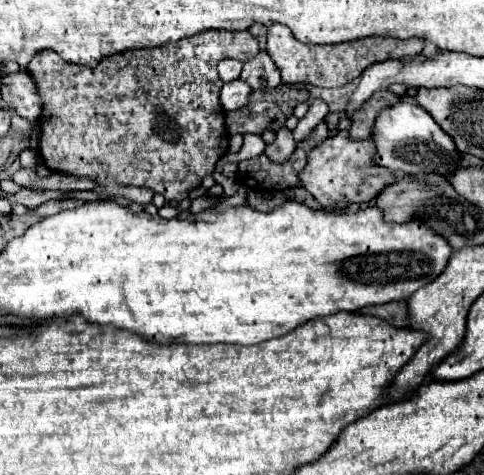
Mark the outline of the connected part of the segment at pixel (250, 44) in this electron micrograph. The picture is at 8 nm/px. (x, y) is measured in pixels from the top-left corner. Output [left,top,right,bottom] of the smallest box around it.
[28,30,258,202]

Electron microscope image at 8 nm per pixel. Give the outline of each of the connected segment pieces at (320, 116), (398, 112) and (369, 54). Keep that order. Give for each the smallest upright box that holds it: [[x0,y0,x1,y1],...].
[[292,100,328,144],[372,102,462,176],[266,24,424,86]]

